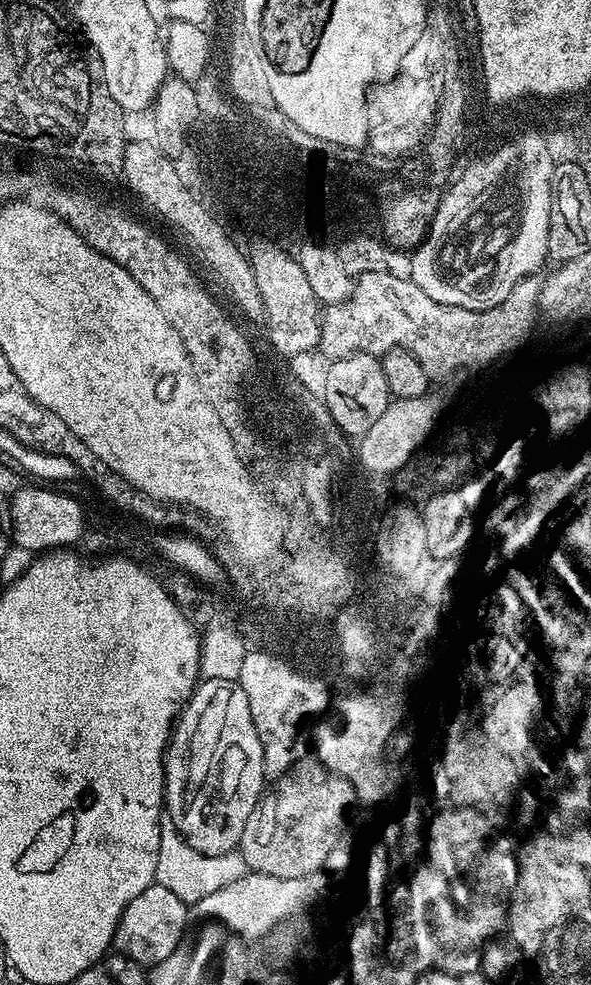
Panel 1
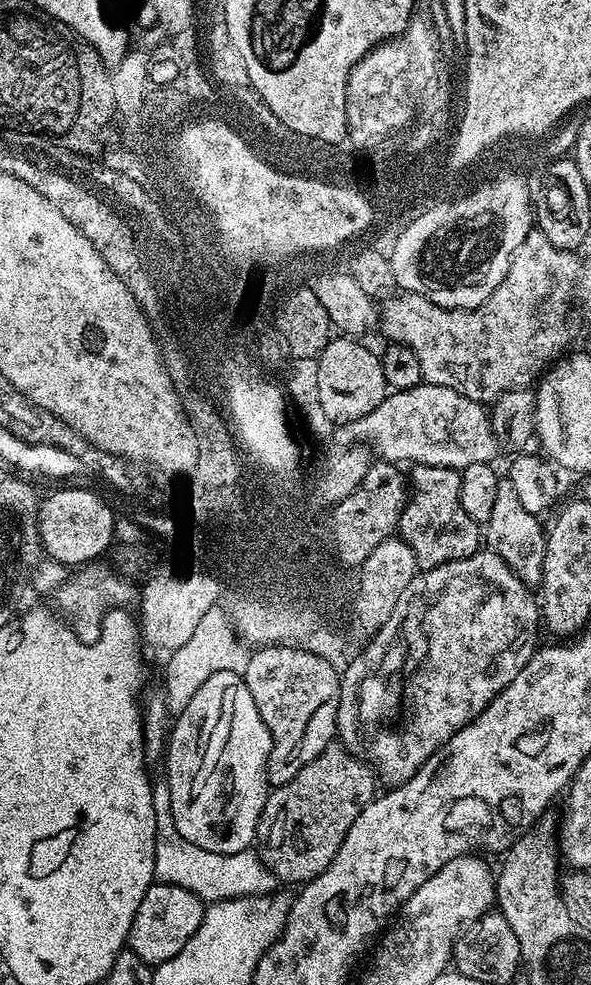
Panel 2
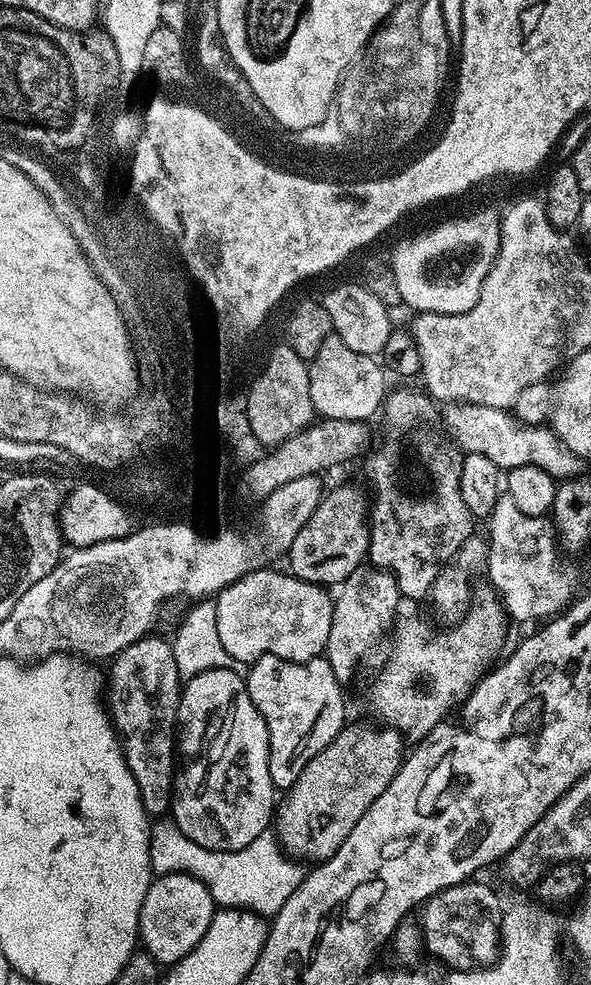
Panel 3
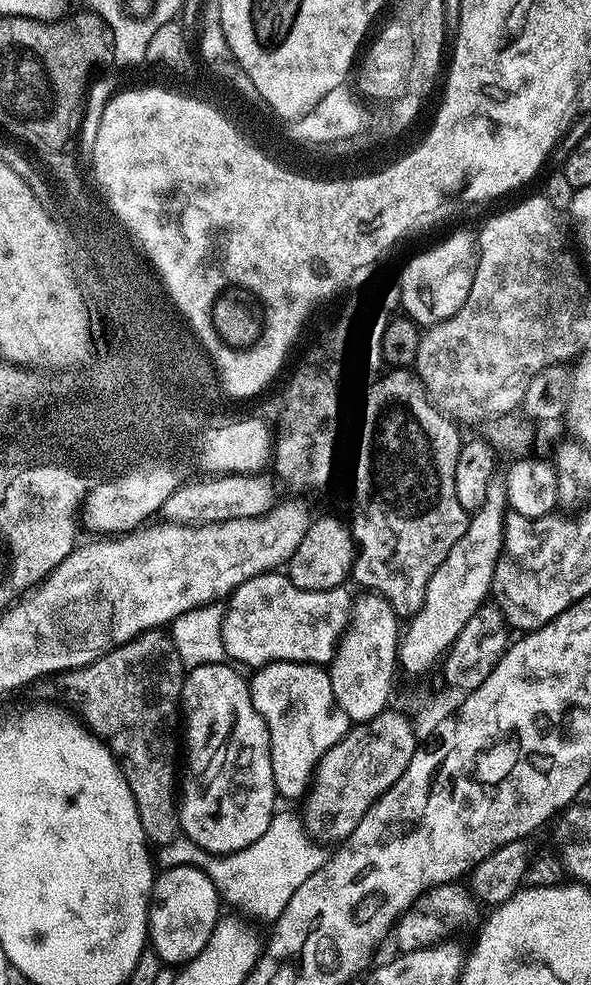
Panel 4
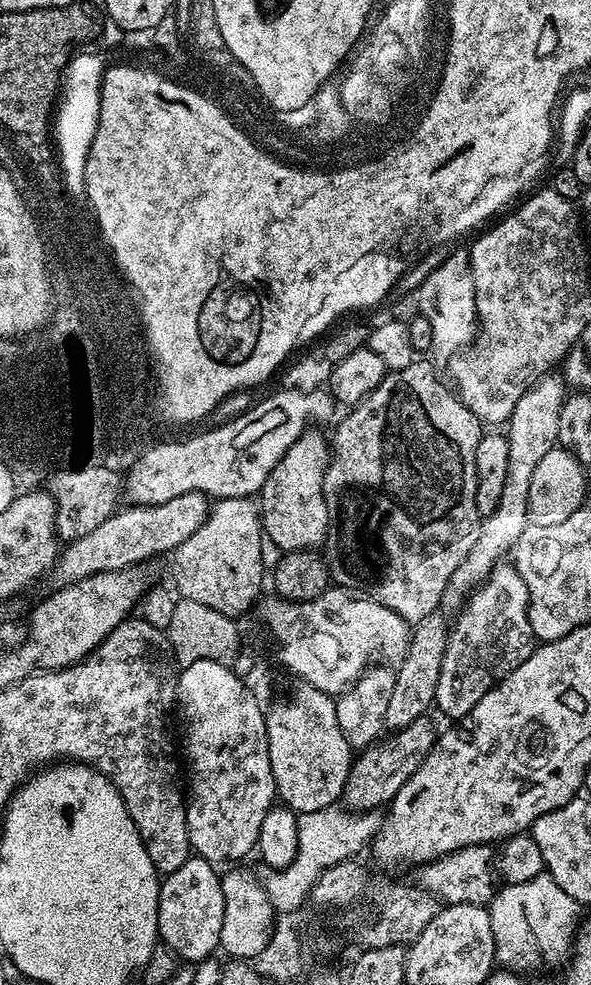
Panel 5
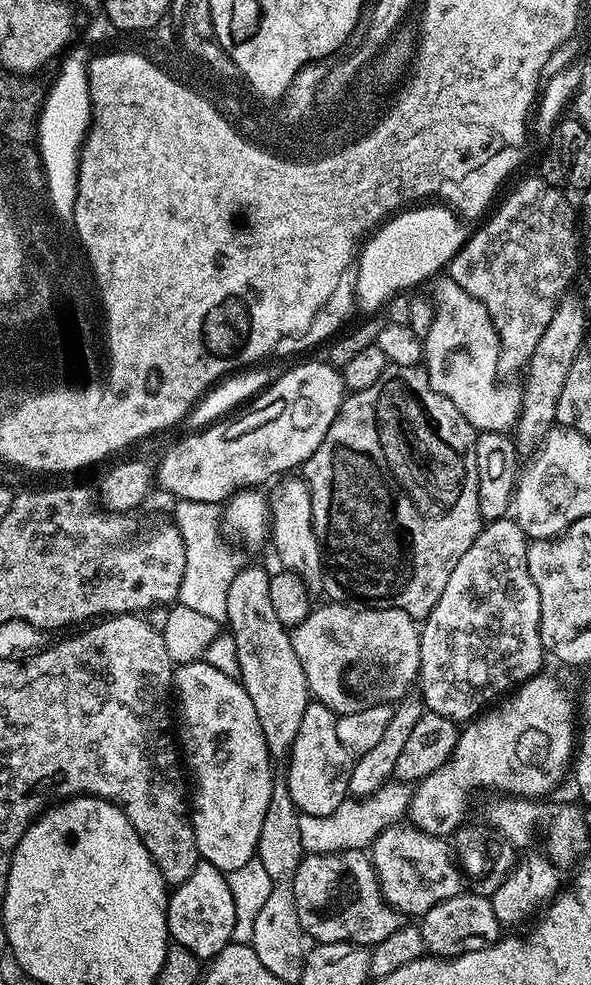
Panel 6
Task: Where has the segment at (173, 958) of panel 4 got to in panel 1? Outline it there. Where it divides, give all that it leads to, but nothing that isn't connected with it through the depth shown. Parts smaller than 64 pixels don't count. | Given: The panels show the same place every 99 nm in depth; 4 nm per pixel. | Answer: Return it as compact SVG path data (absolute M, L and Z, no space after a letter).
M151 883L128 903L116 923L114 948L121 956L128 956L141 966L154 966L170 956L183 939L190 923L190 908L171 890Z

